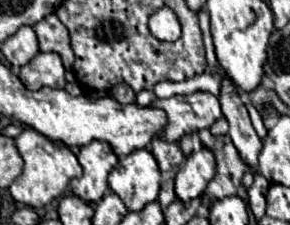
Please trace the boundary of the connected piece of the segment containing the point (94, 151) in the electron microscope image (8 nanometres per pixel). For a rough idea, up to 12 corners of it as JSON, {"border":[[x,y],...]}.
{"border":[[93,141],[79,151],[81,179],[75,195],[95,205],[117,165],[109,143]]}

